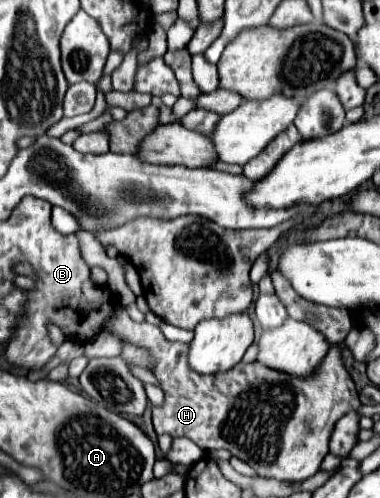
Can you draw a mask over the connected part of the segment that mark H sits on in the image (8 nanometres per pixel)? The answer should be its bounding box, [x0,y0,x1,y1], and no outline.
[116,307,362,481]

